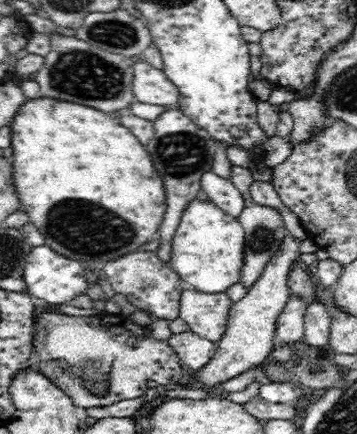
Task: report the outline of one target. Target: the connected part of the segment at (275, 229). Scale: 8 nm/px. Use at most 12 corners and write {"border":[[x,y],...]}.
{"border":[[245,207],[244,263],[248,291],[289,231],[278,210]]}

